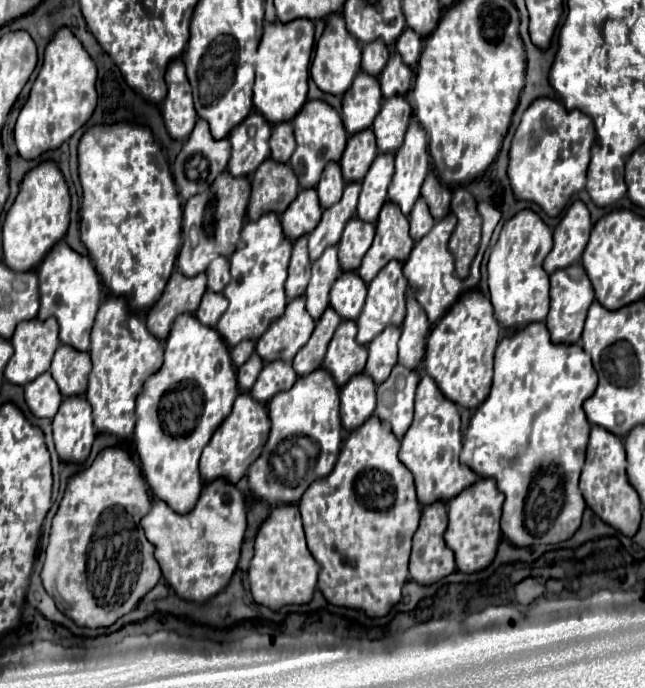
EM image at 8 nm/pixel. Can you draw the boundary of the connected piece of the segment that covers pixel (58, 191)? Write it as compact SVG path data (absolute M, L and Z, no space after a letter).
M42 162L26 174L20 192L4 220L4 264L14 272L30 272L40 266L44 256L66 236L70 224L70 192L54 162Z

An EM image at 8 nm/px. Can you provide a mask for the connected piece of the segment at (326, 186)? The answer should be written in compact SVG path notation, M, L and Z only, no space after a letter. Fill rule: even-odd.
M330 162L326 166L326 170L322 172L320 184L316 186L318 198L320 198L320 206L322 208L330 208L332 204L336 204L342 198L342 190L344 190L346 182L344 176L340 172L340 166L336 162Z

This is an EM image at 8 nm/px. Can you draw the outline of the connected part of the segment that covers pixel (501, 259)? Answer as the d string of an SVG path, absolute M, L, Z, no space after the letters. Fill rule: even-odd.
M522 210L510 218L492 248L488 260L488 290L496 320L506 328L522 328L532 322L544 322L550 304L550 282L542 268L544 258L552 250L552 230L532 210Z

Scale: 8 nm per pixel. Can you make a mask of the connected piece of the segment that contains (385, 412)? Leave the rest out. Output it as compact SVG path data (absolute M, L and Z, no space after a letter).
M396 364L390 378L378 386L378 408L374 414L390 426L398 440L412 424L414 394L418 382L418 372Z

